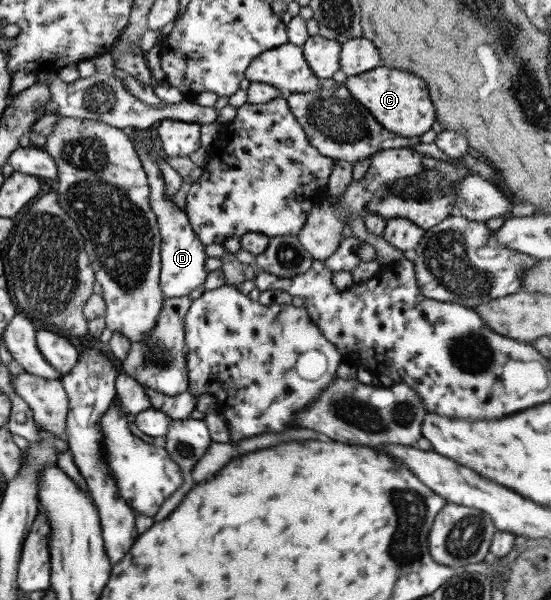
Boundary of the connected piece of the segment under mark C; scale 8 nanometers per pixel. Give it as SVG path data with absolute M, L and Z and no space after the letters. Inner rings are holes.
M381 65L359 75L347 77L343 85L385 130L397 136L403 136L403 138L421 136L435 122L435 114L433 114L431 100L427 96L427 88L423 80L413 74L391 70Z

